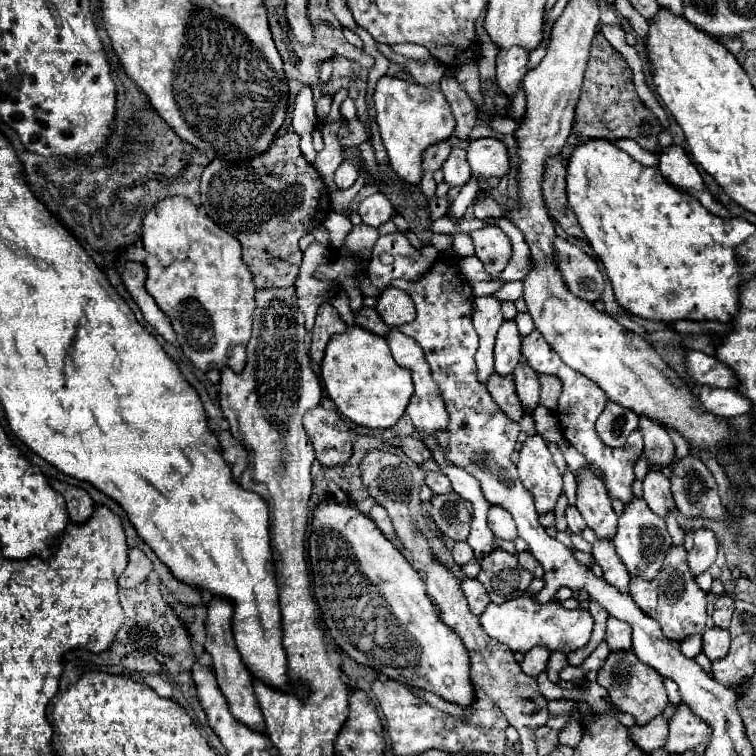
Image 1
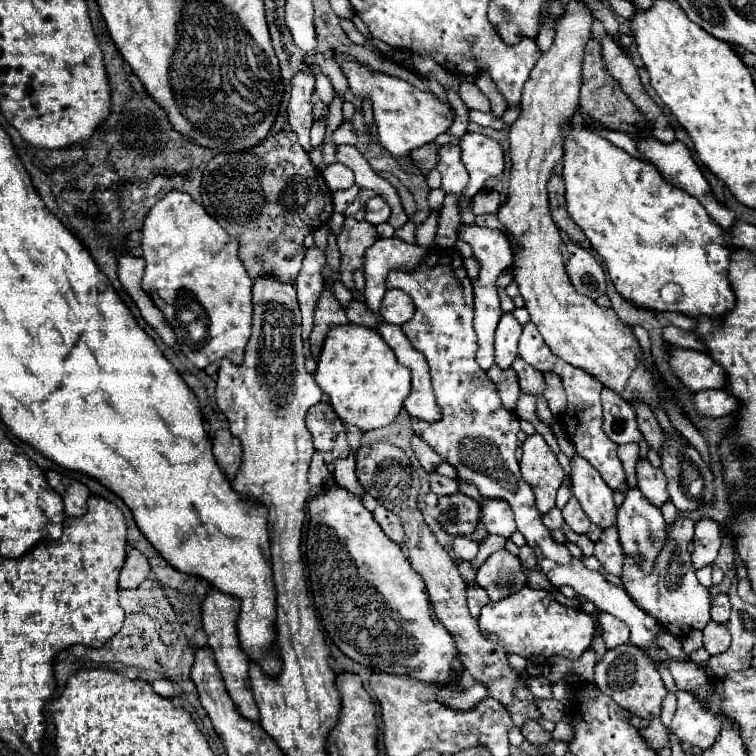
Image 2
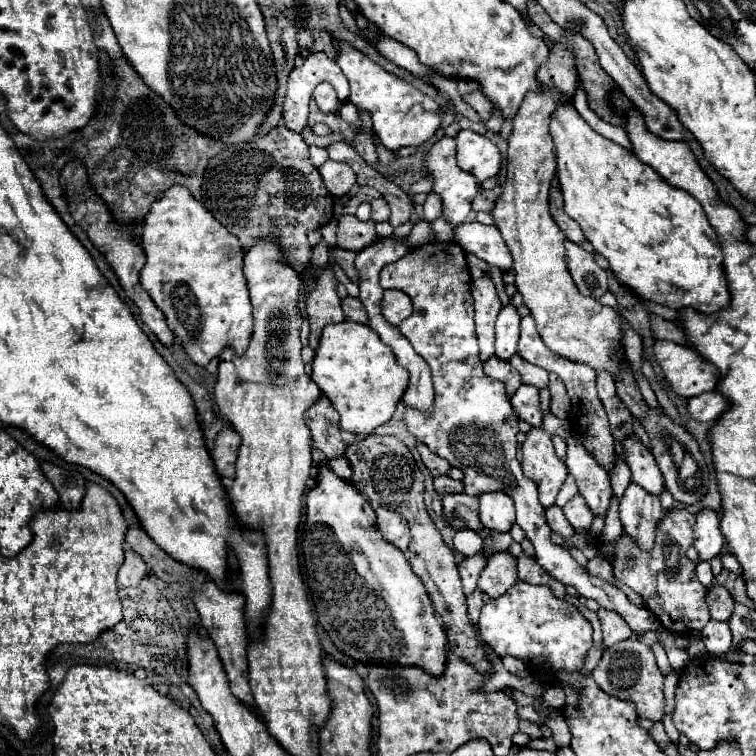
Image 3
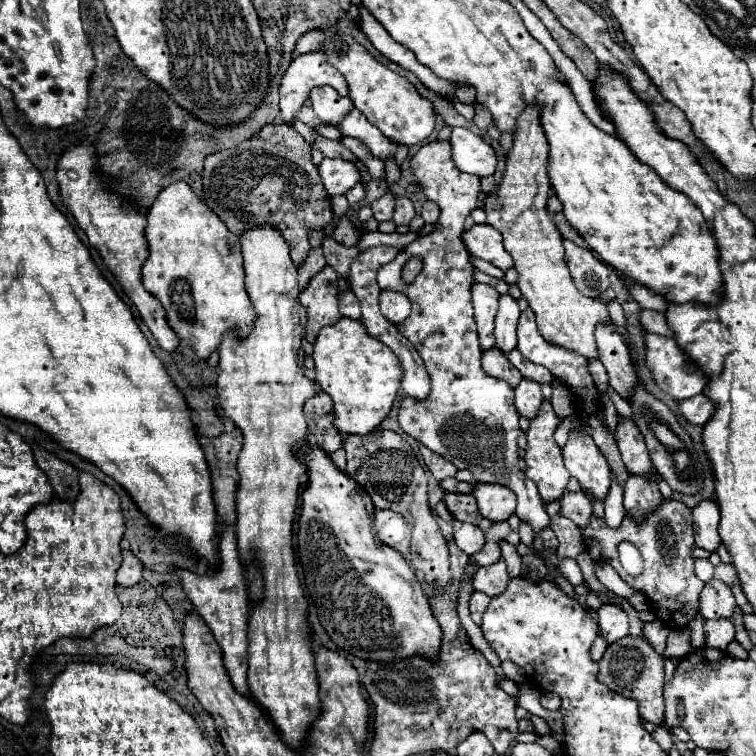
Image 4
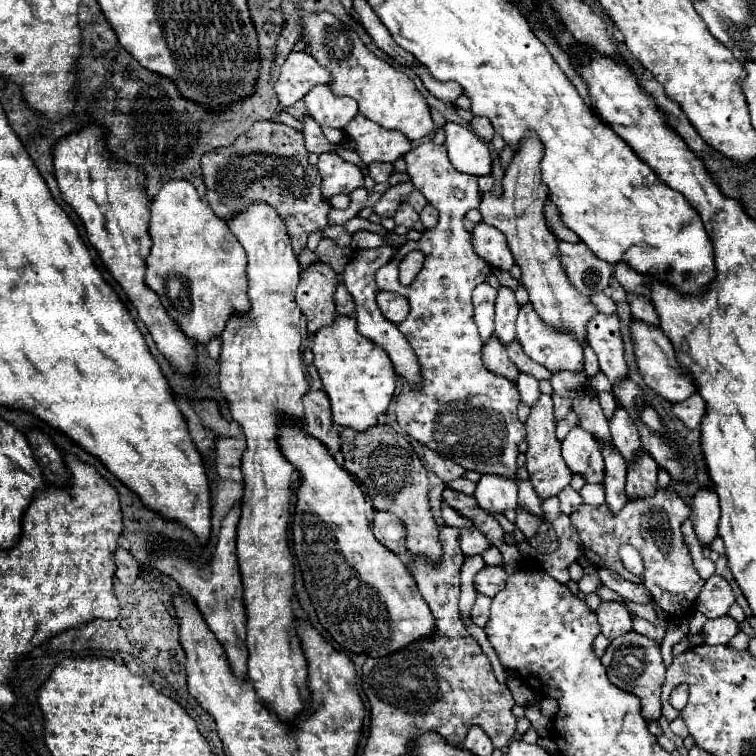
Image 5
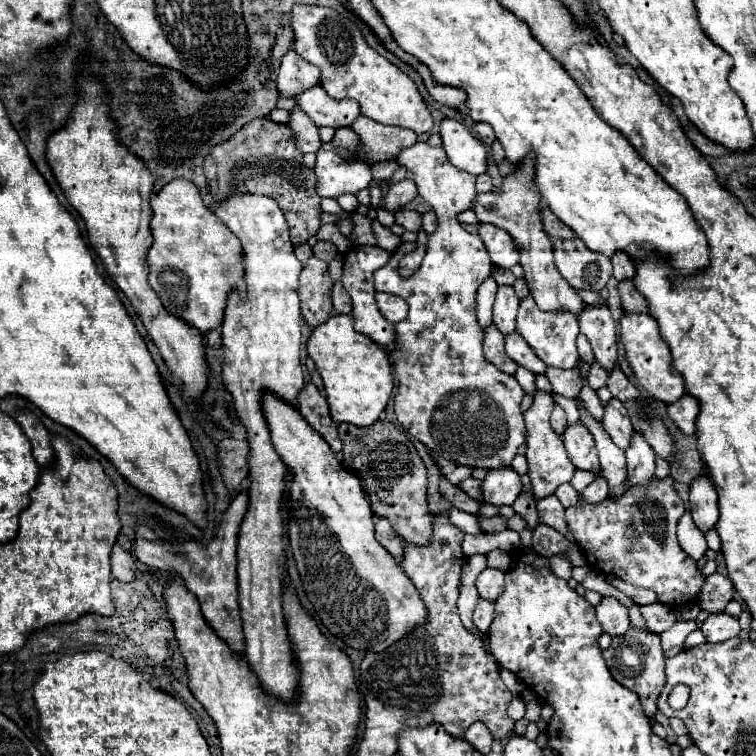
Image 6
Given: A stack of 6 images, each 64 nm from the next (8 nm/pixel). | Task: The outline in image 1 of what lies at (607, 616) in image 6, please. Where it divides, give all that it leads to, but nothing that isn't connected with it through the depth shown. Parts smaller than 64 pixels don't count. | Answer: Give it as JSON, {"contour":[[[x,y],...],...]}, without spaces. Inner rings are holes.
{"contour":[[[610,616],[608,626],[606,626],[606,642],[614,652],[630,650],[632,648],[632,628],[630,628],[630,624]]]}

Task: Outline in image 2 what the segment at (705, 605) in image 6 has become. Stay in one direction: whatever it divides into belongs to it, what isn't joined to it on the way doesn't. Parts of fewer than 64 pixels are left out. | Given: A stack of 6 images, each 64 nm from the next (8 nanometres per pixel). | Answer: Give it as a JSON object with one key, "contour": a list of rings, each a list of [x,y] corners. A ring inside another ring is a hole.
{"contour":[[[718,594],[714,600],[712,600],[712,620],[718,622],[718,624],[726,624],[728,622],[728,616],[730,616],[730,600],[728,600],[728,594]]]}

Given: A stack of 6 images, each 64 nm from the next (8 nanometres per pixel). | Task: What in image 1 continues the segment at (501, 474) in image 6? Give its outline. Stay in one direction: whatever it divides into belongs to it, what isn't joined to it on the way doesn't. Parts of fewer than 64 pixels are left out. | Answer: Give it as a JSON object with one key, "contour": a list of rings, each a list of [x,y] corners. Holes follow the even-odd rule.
{"contour":[[[492,506],[490,512],[488,512],[488,524],[490,524],[490,530],[494,532],[496,538],[514,542],[516,536],[518,536],[516,534],[516,524],[514,524],[512,516],[508,516],[508,512],[504,508]]]}

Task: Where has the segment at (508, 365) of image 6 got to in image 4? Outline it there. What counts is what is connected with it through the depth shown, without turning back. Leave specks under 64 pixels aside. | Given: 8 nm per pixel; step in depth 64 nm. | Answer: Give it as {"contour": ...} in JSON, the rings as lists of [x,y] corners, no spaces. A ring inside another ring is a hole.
{"contour":[[[492,348],[492,350],[482,354],[482,368],[484,368],[484,372],[488,376],[506,380],[512,388],[516,388],[520,384],[520,380],[522,380],[520,372],[516,372],[516,368],[512,368],[508,358],[498,348]]]}

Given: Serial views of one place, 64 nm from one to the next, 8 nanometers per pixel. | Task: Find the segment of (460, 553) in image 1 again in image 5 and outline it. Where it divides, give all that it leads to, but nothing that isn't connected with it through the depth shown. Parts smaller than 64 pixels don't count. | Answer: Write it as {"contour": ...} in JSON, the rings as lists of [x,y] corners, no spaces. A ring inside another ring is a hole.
{"contour":[[[460,528],[460,546],[465,556],[472,556],[472,554],[482,554],[492,544],[478,528]]]}

